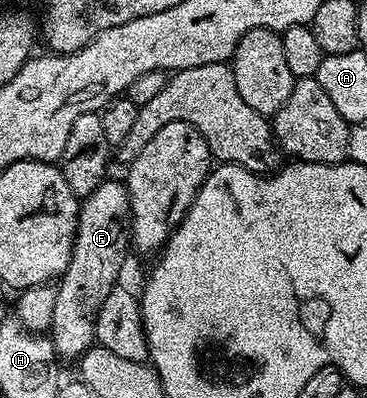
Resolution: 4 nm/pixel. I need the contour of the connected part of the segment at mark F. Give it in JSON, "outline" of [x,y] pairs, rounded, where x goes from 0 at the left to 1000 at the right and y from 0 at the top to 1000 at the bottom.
{"outline":[[[286,452],[218,508],[196,651],[153,719],[147,804],[136,822],[142,862],[166,902],[215,902],[262,859],[267,774],[278,774],[278,754],[330,706],[338,636],[354,628],[357,575],[360,515],[335,455]]]}

